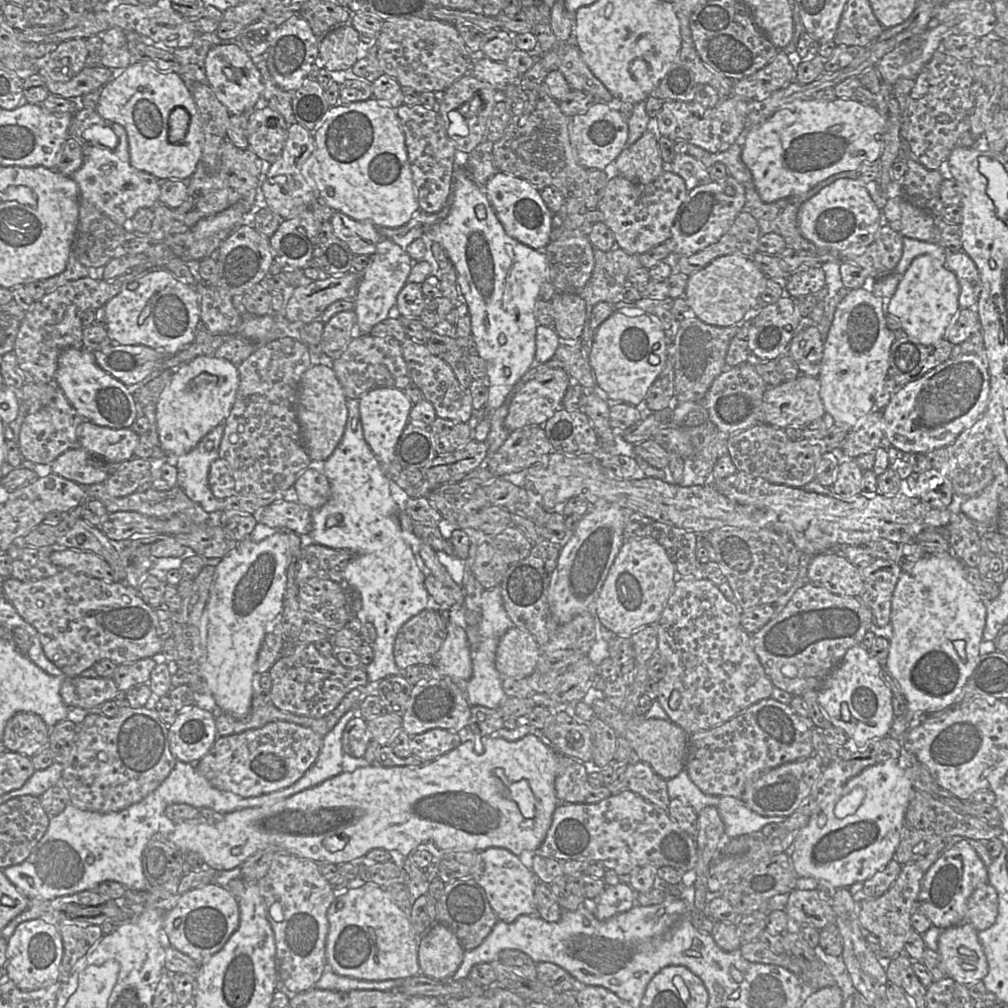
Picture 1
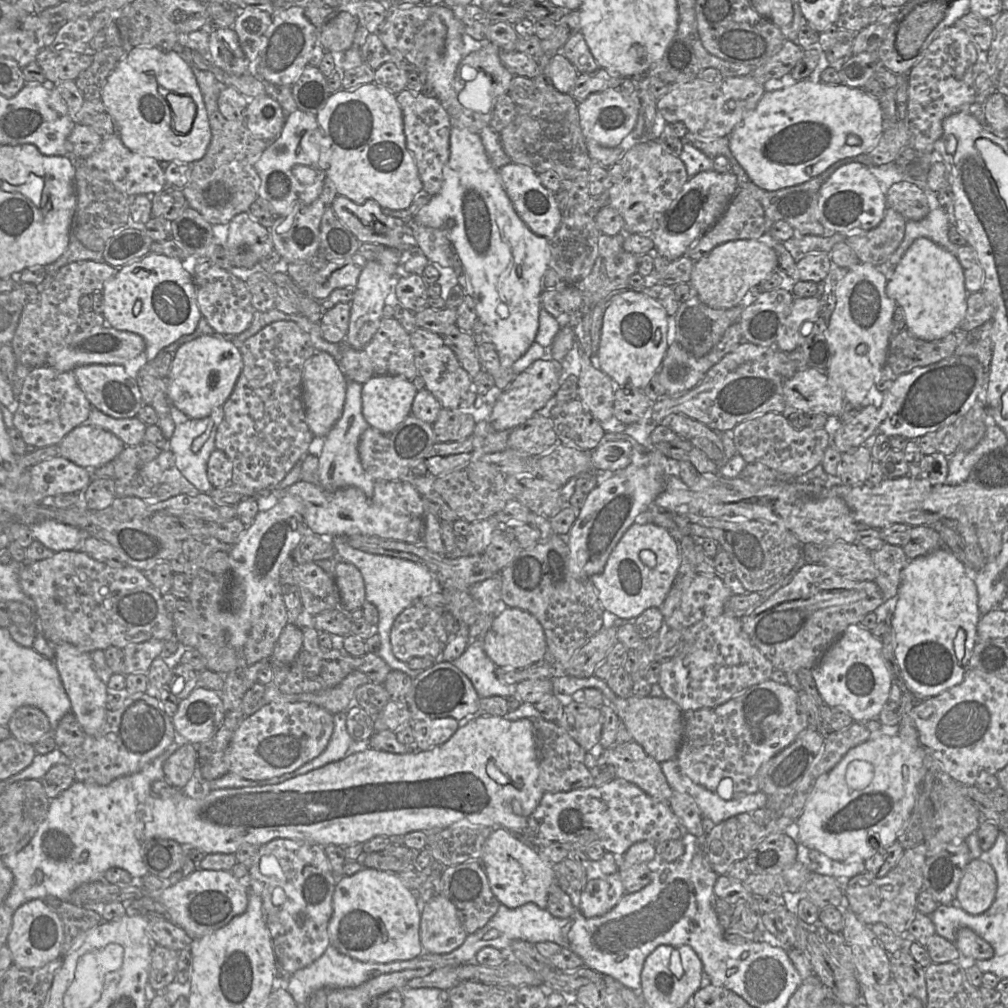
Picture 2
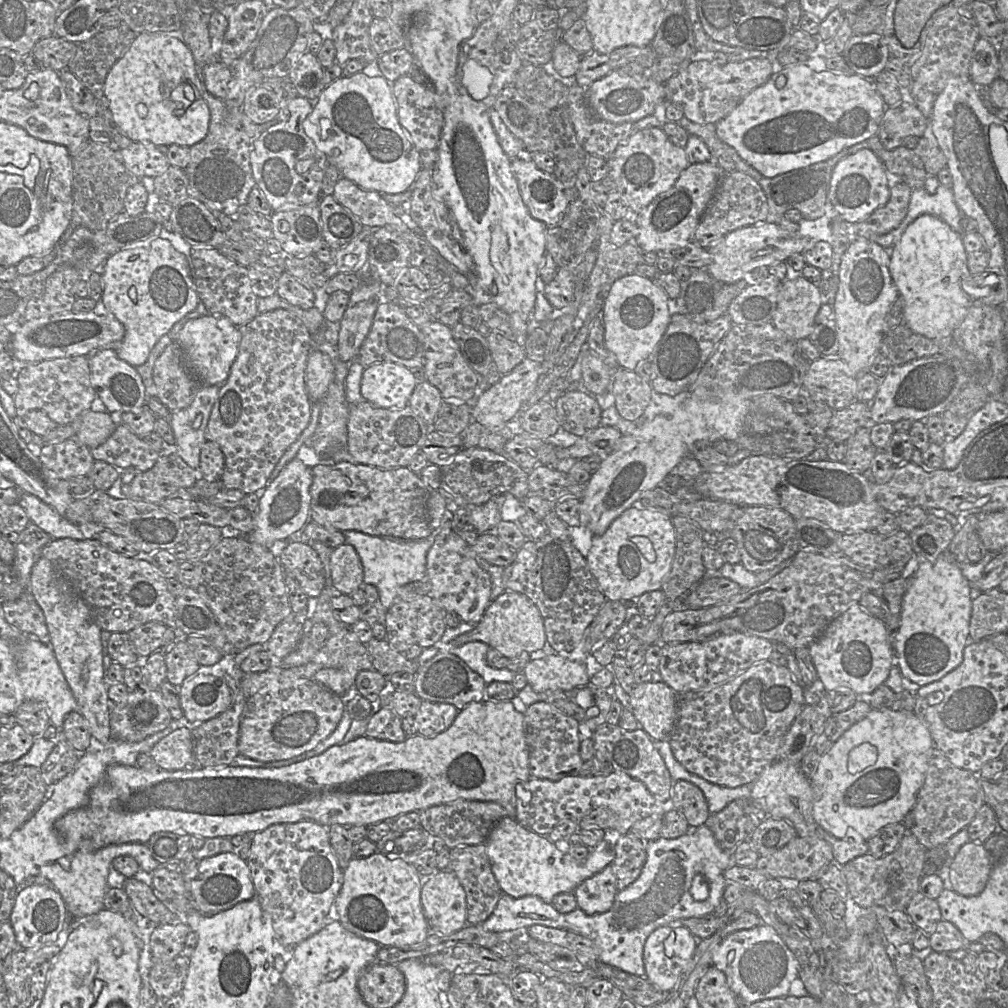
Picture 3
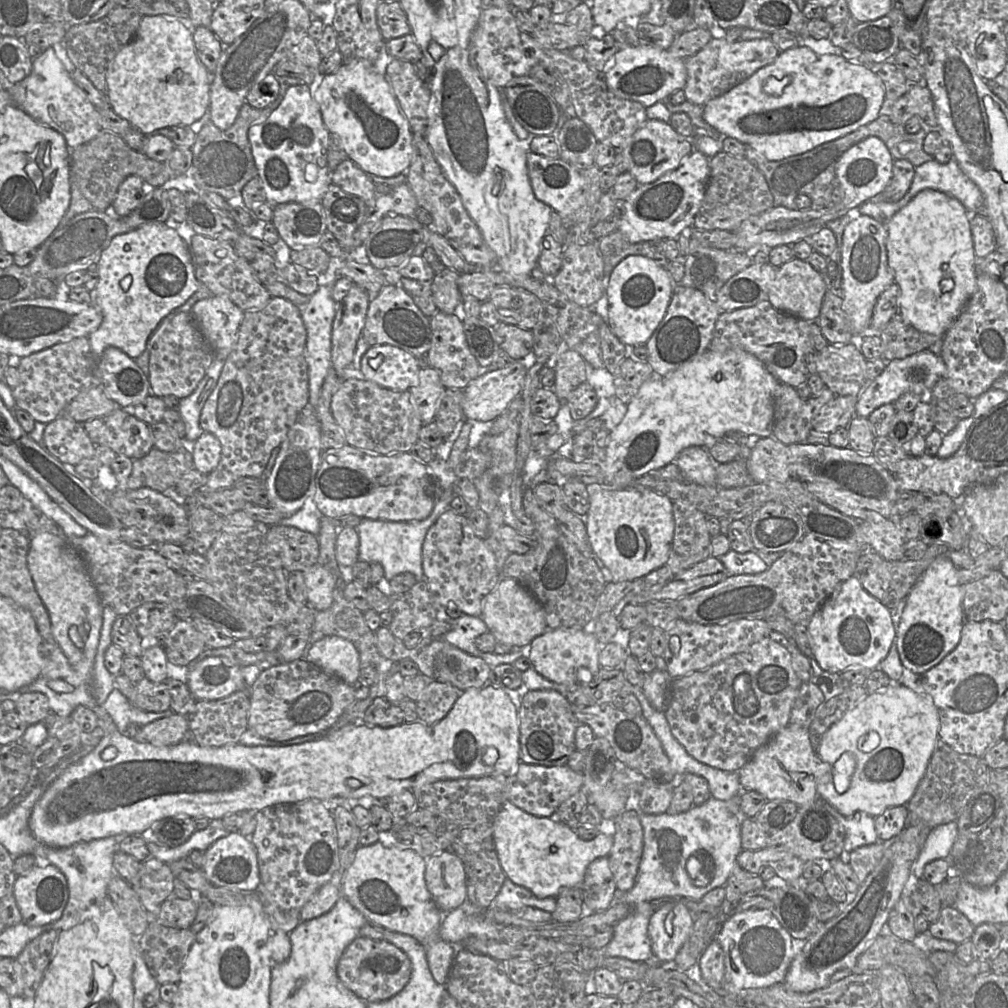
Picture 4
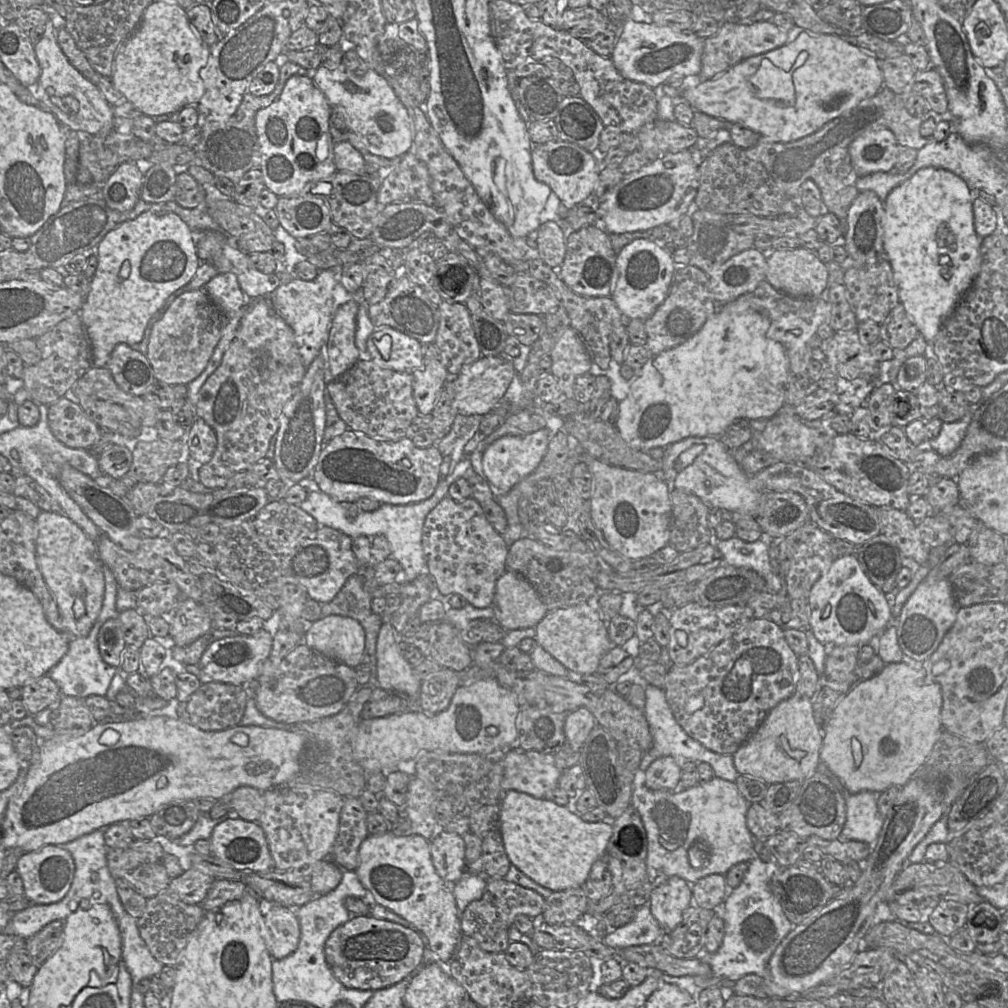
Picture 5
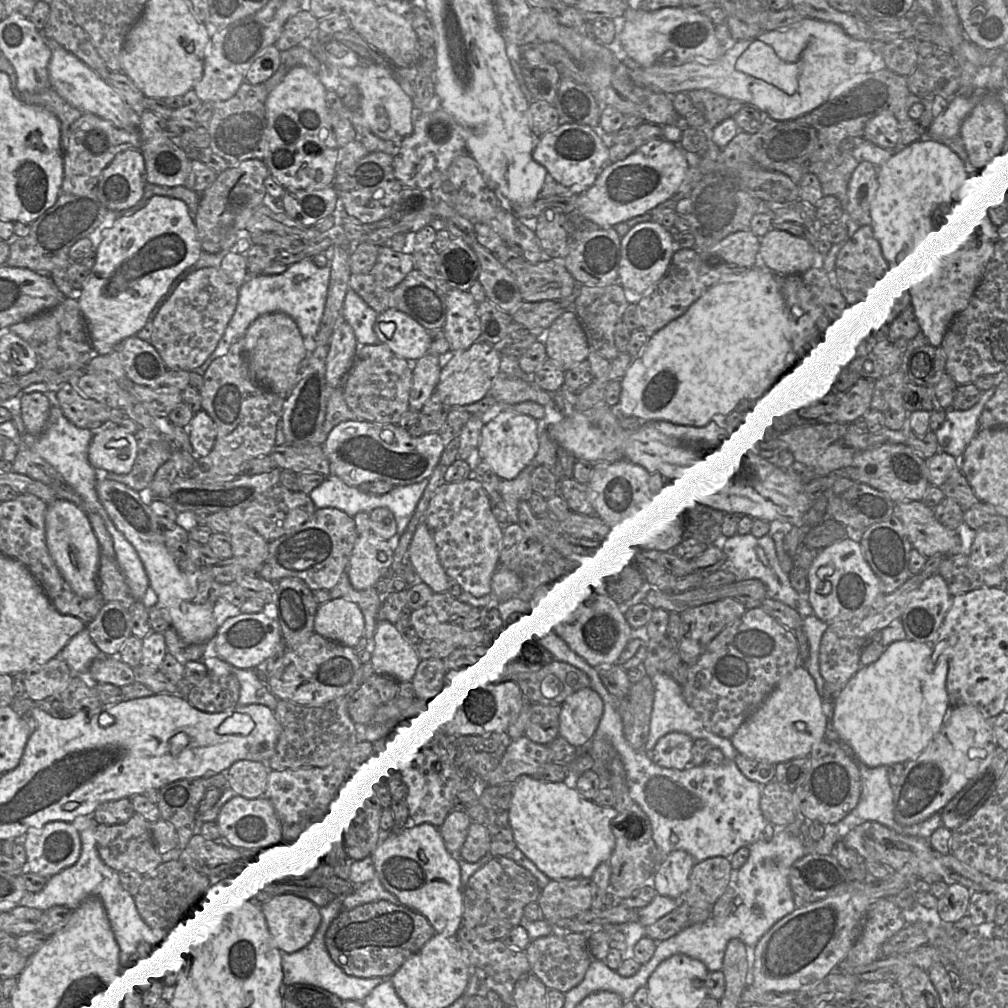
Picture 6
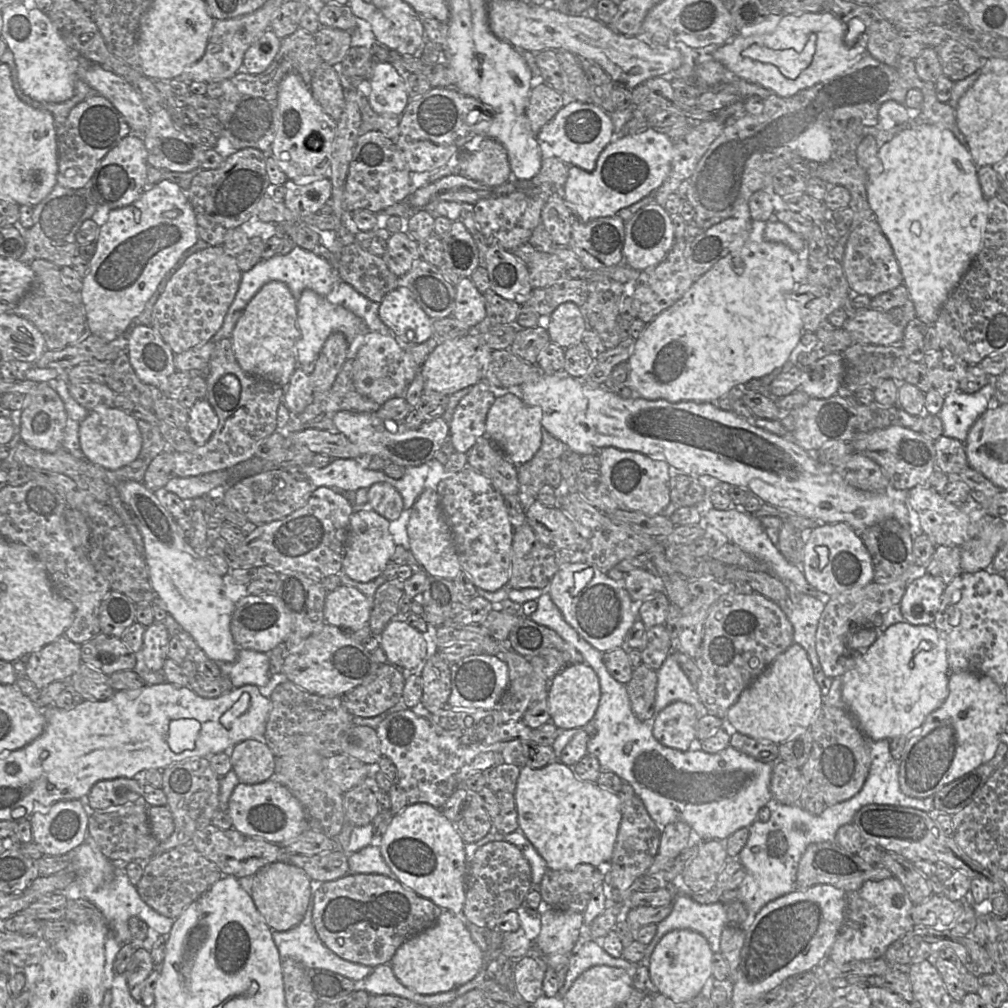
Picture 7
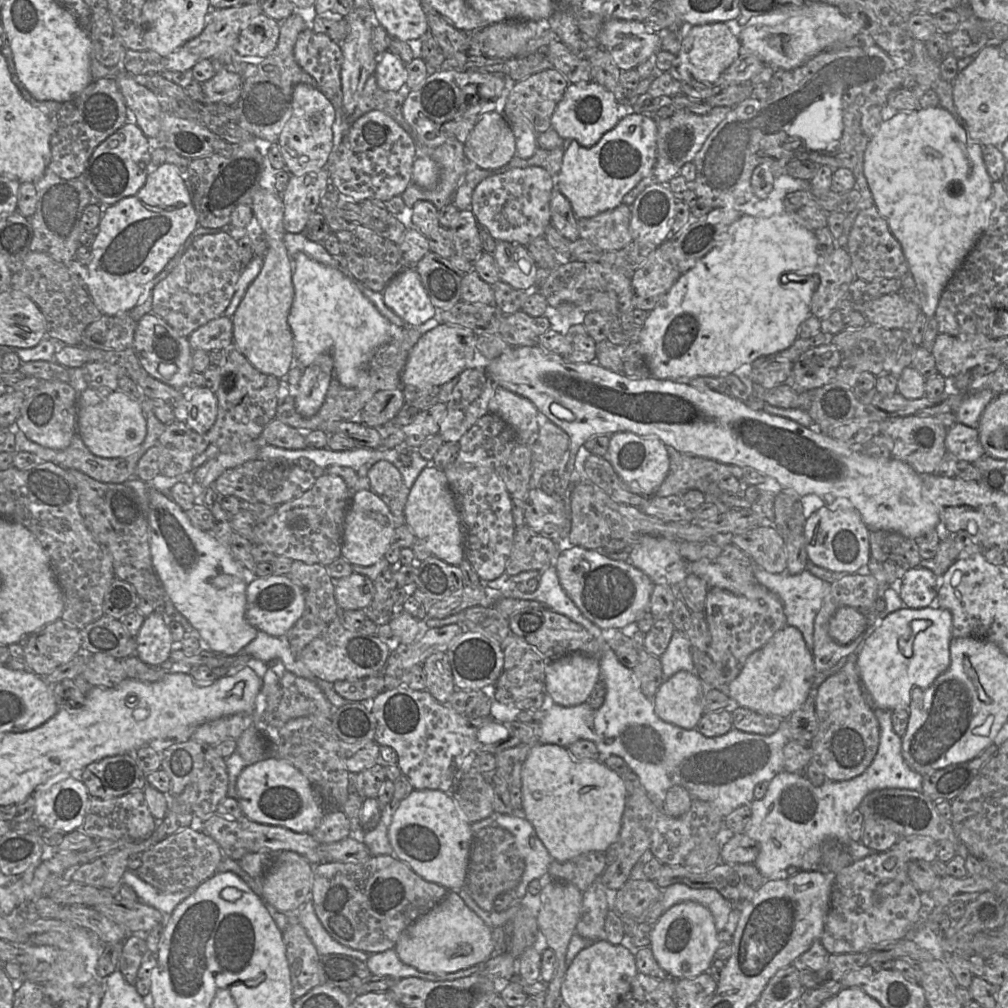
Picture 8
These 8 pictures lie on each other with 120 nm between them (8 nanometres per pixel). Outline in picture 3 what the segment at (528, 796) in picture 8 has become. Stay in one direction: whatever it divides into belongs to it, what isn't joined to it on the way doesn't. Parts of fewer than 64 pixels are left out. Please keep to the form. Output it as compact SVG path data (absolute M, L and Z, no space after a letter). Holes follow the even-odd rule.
M508 816L500 819L491 829L486 840L486 850L492 872L502 893L513 898L536 896L546 903L552 903L553 899L559 894L574 891L582 881L612 865L615 859L614 847L603 839L591 849L590 854L583 862L578 862L568 852L560 850L556 843L548 837L533 832L522 826L516 818Z

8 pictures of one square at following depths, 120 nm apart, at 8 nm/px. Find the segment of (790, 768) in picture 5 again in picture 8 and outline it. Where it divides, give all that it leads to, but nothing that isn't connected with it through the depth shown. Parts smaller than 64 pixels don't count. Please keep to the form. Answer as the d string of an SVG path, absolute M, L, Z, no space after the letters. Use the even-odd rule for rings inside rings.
M786 625L766 645L747 658L740 674L730 683L728 696L737 706L760 714L775 715L786 719L806 701L810 691L814 688L815 675L813 657L808 650L802 633L797 628Z

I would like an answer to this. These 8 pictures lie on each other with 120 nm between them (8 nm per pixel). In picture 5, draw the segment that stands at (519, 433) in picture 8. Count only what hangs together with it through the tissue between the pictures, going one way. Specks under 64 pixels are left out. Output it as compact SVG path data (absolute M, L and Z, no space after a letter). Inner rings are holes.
M542 428L526 435L503 436L487 447L483 455L483 469L489 484L498 489L498 496L504 495L538 467L547 452L549 440L549 431Z

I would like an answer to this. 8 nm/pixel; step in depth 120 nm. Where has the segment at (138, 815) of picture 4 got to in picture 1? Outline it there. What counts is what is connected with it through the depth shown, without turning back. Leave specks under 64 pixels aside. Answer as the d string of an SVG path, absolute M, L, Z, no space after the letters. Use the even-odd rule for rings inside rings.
M531 733L515 741L481 737L482 754L475 752L474 742L475 738L460 743L450 752L420 766L368 764L352 772L342 772L318 786L272 804L246 807L226 814L204 808L201 809L201 819L179 823L165 814L153 839L168 842L182 852L196 852L217 871L241 867L250 856L268 846L317 863L335 865L364 857L374 848L398 851L408 857L427 842L433 843L441 852L478 852L491 847L507 849L517 856L525 850L536 852L545 840L559 804L555 792L558 753Z

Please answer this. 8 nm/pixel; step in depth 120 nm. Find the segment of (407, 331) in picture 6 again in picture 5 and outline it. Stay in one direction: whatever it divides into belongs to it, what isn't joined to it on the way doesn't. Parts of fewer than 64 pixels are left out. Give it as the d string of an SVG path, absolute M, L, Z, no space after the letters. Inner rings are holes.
M389 326L375 328L365 354L379 367L397 372L413 372L424 361L423 345Z

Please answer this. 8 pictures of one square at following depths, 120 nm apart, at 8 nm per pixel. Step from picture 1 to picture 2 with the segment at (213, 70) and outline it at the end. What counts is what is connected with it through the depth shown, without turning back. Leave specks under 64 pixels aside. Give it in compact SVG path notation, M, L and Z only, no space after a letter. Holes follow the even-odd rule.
M216 28L209 36L212 64L228 74L241 76L248 72L245 56L233 28Z

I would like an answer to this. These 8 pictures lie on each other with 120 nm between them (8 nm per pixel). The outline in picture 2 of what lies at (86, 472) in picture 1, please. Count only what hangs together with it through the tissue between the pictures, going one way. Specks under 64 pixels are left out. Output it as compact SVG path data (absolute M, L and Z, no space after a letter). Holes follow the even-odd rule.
M89 423L72 429L58 446L60 456L90 470L113 461L125 447L113 433Z

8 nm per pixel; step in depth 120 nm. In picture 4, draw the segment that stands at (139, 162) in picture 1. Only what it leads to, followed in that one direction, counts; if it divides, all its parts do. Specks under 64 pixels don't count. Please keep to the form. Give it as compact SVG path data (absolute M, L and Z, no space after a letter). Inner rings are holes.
M142 16L133 39L109 66L106 97L118 116L148 136L162 128L197 123L209 109L212 80L196 55L191 28L173 16Z

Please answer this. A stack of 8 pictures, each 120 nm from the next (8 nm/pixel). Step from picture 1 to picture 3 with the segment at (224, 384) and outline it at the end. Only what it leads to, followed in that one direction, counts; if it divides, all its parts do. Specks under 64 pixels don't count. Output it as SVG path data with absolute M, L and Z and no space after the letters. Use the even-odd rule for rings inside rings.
M207 314L189 319L177 334L186 367L193 372L201 385L222 385L228 378L231 366L238 354L242 329L228 318Z

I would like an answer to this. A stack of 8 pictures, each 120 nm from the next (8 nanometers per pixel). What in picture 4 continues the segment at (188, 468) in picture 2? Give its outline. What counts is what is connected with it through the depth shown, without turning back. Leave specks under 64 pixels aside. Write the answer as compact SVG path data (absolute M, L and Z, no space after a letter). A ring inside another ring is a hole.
M214 356L195 390L189 396L179 400L177 409L185 424L184 441L189 445L203 432L199 423L201 410L218 382L224 360Z

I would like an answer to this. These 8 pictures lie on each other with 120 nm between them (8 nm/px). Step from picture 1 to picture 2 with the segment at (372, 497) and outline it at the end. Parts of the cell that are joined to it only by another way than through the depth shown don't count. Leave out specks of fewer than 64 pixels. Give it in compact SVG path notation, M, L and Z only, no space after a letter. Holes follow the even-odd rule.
M348 381L343 413L321 445L319 456L319 485L327 492L335 492L345 487L356 487L366 495L371 495L375 479L365 470L359 457L358 446L363 432L368 428L362 411L363 384ZM336 536L332 539L339 560L353 564L361 573L365 585L365 600L372 603L378 611L377 633L380 638L378 655L388 664L391 670L400 670L413 679L422 671L411 669L407 663L398 660L392 651L390 633L397 616L406 608L419 602L435 590L442 590L431 572L422 564L407 559L375 555L352 548L346 537Z

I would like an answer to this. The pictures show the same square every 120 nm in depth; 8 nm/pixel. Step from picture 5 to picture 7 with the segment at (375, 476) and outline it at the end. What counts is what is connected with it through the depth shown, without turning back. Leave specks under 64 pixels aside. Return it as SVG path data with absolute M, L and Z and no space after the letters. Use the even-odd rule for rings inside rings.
M338 412L334 428L357 446L361 455L380 457L404 468L428 464L449 438L449 425L443 417L436 418L415 430L408 430L402 422L387 421L374 413Z

